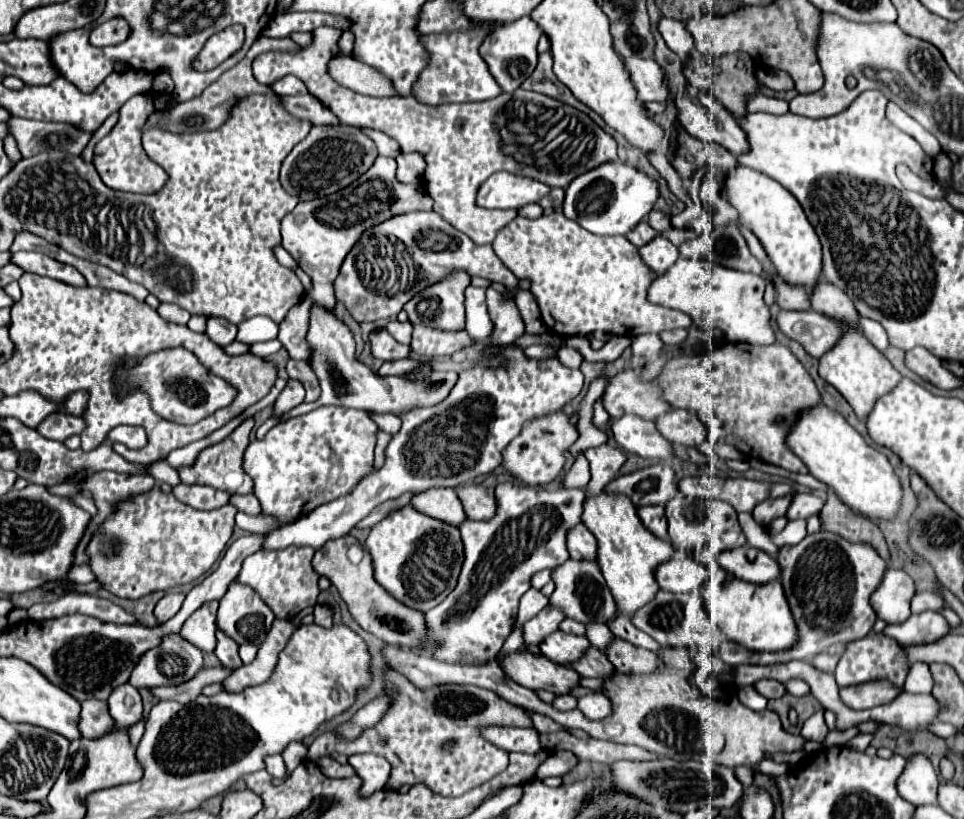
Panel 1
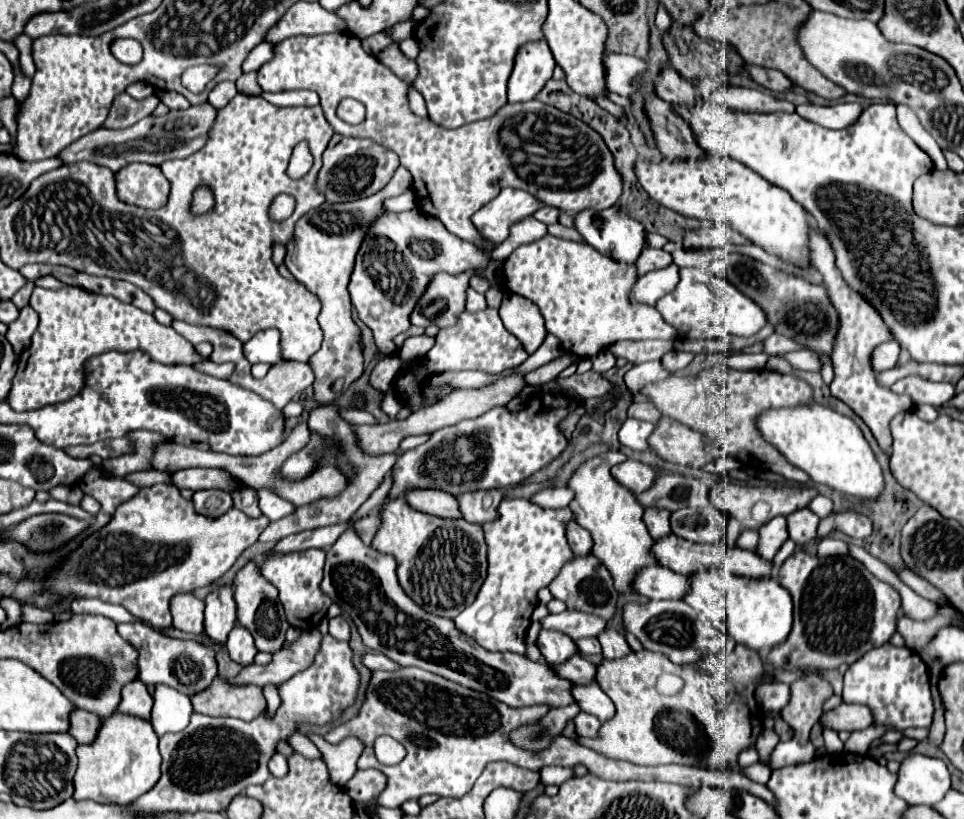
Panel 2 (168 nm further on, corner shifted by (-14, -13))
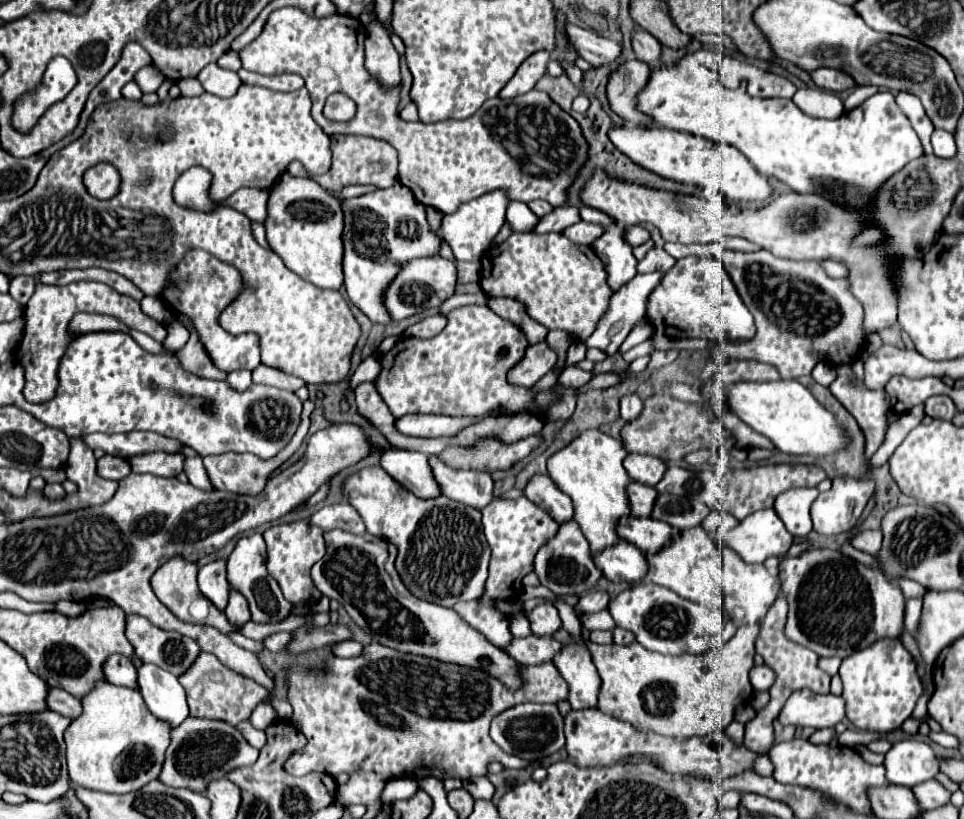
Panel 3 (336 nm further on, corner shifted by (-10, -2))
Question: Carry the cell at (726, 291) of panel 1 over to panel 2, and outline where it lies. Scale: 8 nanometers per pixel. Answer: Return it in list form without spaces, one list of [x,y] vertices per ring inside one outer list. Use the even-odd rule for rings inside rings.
[[[680,269],[676,289],[656,303],[658,313],[678,331],[678,339],[724,339],[728,335],[750,337],[764,325],[764,311],[742,295],[728,279],[708,275],[700,269]]]

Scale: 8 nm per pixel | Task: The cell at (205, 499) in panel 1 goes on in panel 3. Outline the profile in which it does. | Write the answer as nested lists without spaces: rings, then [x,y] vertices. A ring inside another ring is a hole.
[[[188,458],[186,464],[184,464],[184,472],[190,480],[192,486],[208,492],[208,490],[216,490],[212,486],[212,482],[208,480],[208,472],[204,472],[204,464],[202,464],[202,458]]]

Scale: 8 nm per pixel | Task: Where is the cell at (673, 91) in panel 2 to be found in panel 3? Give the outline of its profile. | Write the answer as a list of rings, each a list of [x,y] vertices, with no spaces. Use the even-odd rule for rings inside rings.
[[[636,30],[634,36],[632,36],[632,46],[634,46],[636,58],[640,62],[646,62],[652,70],[664,66],[664,62],[662,62],[662,46],[648,32]]]

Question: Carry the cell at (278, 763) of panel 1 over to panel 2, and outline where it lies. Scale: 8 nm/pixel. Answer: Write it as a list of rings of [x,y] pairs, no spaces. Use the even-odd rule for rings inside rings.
[[[274,753],[274,755],[270,757],[270,763],[268,763],[268,767],[270,767],[270,773],[272,773],[274,777],[284,777],[284,775],[288,773],[286,757],[284,757],[284,755],[280,755],[280,753]]]

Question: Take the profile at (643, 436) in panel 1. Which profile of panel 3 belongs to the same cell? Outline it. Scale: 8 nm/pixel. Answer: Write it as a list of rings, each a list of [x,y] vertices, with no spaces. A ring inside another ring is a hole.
[[[630,394],[630,396],[624,396],[620,400],[620,416],[626,420],[626,422],[632,422],[640,416],[644,408],[644,402],[636,396],[636,394]]]

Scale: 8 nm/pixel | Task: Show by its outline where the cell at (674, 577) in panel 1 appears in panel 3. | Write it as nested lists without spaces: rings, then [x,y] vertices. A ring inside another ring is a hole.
[[[628,542],[606,548],[594,556],[594,562],[612,582],[644,582],[650,572],[648,558]]]

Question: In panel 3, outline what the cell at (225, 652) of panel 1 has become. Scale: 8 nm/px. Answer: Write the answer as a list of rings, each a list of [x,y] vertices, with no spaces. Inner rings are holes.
[[[230,590],[230,602],[228,602],[224,614],[228,616],[228,622],[230,622],[234,628],[242,628],[242,626],[250,620],[250,610],[248,610],[246,598],[240,596],[240,592]]]

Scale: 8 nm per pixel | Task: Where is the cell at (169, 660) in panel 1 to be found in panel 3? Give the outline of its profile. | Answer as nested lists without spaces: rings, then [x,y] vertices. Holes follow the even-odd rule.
[[[126,616],[126,636],[128,636],[130,644],[134,646],[136,656],[142,662],[152,662],[152,664],[172,672],[174,676],[182,676],[200,656],[200,646],[196,644],[196,640],[192,640],[184,634],[178,634],[178,632],[166,632],[166,630],[150,624],[142,616]]]

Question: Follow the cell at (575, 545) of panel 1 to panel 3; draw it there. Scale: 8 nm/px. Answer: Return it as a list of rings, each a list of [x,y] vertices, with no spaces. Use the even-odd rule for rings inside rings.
[[[534,476],[524,488],[524,496],[548,512],[558,524],[564,524],[574,518],[572,500],[562,494],[548,476]]]

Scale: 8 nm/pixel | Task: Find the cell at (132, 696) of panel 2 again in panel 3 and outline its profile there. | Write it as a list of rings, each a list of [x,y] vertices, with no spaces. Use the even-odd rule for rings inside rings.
[[[118,654],[110,656],[104,662],[104,674],[110,684],[136,688],[136,668],[130,662],[130,658],[126,658],[126,656],[118,656]]]

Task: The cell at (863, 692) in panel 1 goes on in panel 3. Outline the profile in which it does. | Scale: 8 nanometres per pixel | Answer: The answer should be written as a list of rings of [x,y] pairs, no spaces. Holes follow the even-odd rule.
[[[808,688],[796,690],[786,706],[782,708],[778,720],[782,724],[810,726],[810,728],[834,728],[846,716],[846,704],[842,696],[834,694],[814,694]]]

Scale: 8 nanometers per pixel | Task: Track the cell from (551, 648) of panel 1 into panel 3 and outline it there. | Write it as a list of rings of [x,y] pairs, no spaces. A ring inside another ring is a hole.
[[[552,604],[536,606],[536,608],[528,614],[528,620],[530,620],[532,632],[534,632],[536,636],[554,636],[554,632],[558,632],[560,626],[562,626],[562,620],[560,620],[560,616],[558,616],[558,610],[556,610],[556,606],[552,606]]]

